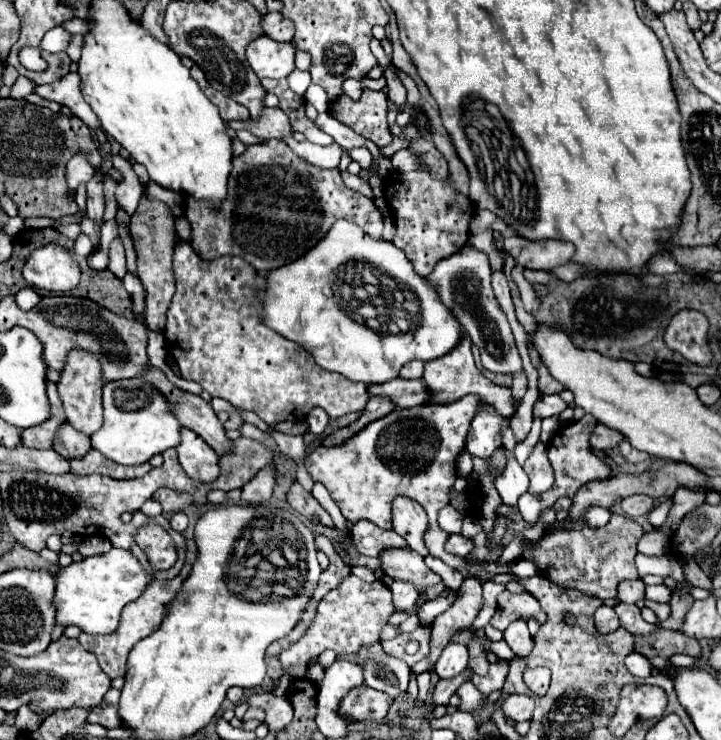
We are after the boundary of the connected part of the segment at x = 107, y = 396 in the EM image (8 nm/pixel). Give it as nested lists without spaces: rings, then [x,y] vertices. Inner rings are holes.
[[[119,379],[105,385],[103,417],[103,427],[91,435],[91,447],[119,465],[145,463],[155,453],[163,453],[169,447],[177,447],[181,441],[181,425],[175,419],[171,405],[153,385],[139,379]]]

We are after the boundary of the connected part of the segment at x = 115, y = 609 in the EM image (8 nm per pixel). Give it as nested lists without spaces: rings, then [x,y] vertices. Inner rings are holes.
[[[111,549],[103,555],[83,557],[67,567],[61,567],[55,575],[55,625],[75,625],[91,635],[113,633],[119,625],[119,613],[123,605],[135,601],[151,577],[143,571],[139,561],[123,549]]]

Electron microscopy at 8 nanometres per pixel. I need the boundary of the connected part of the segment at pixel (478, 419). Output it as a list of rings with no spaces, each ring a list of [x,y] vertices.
[[[481,403],[467,435],[467,451],[477,457],[489,457],[497,447],[501,447],[501,425],[505,417],[489,403]]]

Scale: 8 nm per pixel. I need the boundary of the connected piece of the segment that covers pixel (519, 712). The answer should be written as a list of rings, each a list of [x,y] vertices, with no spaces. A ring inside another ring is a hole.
[[[511,695],[503,703],[503,713],[515,721],[529,721],[535,711],[535,701],[529,695]]]

